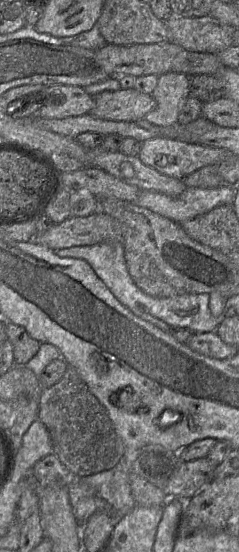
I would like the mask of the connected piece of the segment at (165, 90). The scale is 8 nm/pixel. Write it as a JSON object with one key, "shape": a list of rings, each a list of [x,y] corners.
{"shape":[[[178,72],[159,75],[152,96],[156,107],[144,119],[155,126],[167,127],[175,124],[187,98],[190,77]]]}

